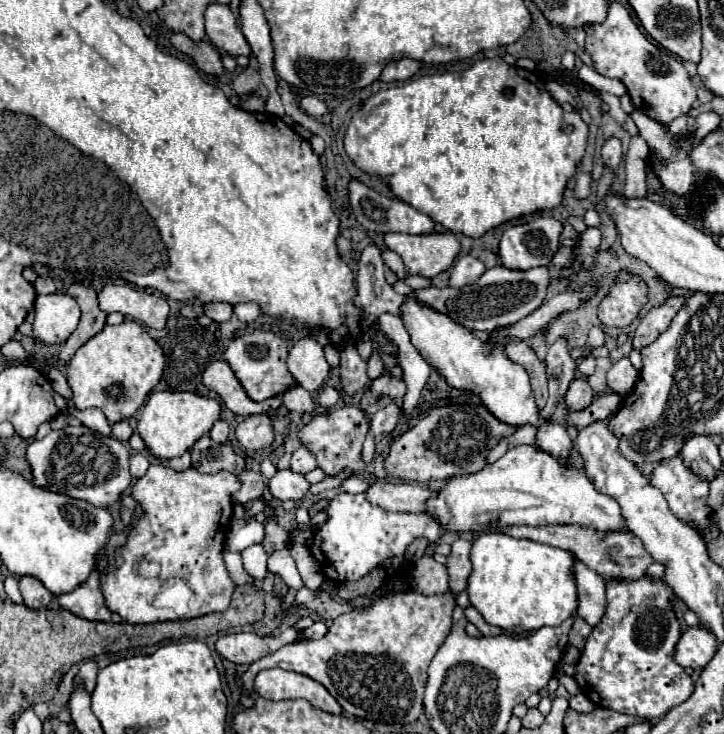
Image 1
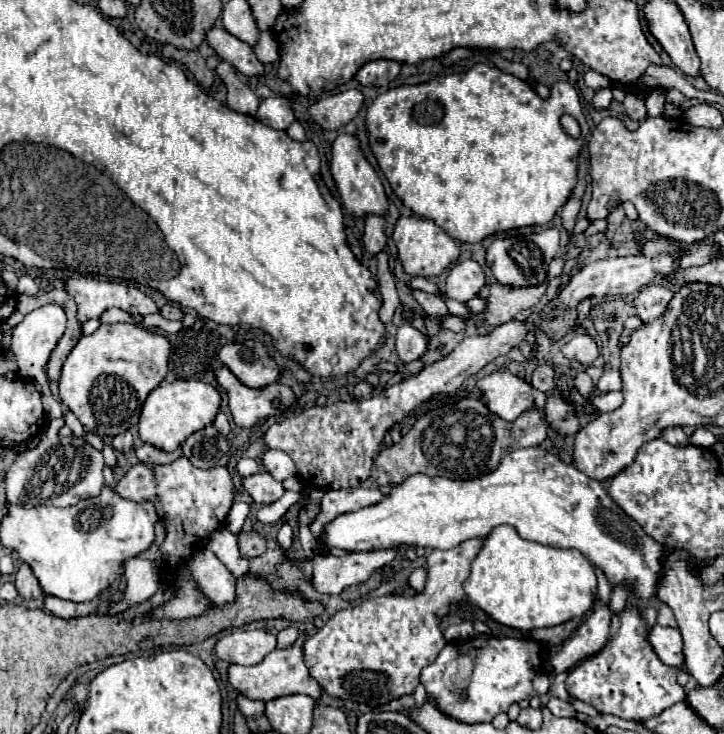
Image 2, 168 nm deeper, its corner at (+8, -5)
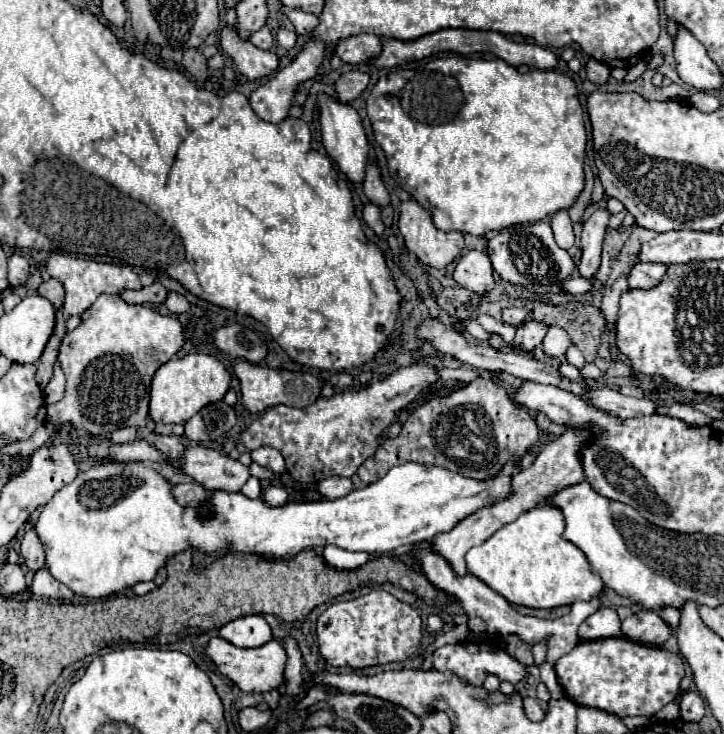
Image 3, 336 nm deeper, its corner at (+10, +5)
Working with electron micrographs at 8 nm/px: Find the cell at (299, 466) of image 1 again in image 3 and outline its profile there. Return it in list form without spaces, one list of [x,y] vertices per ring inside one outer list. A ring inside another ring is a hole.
[[[269,446],[257,448],[257,450],[251,452],[251,458],[253,458],[253,462],[257,462],[259,466],[269,468],[269,470],[273,470],[273,472],[277,472],[277,474],[285,472],[285,460],[283,460],[281,452],[275,450],[275,448],[269,448]]]

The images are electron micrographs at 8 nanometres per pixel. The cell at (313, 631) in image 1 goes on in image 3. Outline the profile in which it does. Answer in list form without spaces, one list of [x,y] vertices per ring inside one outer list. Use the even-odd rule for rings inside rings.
[[[215,636],[207,642],[205,656],[217,666],[221,674],[231,678],[243,692],[267,692],[267,690],[275,690],[283,682],[287,654],[277,640],[271,640],[259,648],[237,648],[229,644],[225,638]]]

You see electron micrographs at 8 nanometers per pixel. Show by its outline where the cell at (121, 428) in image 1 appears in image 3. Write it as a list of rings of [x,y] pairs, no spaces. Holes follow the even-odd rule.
[[[117,428],[115,432],[111,432],[111,440],[117,444],[133,442],[135,438],[137,438],[137,428]]]

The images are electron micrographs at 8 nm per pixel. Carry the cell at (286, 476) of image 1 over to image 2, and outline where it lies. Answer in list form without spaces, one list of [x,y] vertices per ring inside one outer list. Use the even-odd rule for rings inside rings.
[[[267,472],[243,478],[243,488],[251,494],[251,498],[257,504],[273,504],[285,494],[283,482],[271,478],[271,474],[267,474]]]

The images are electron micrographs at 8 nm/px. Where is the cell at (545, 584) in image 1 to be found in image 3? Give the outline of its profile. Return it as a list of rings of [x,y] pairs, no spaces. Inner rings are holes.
[[[543,504],[521,514],[515,522],[497,530],[489,540],[479,546],[473,546],[467,552],[467,568],[473,576],[483,580],[495,592],[499,592],[507,602],[529,606],[529,608],[557,608],[563,604],[573,604],[577,600],[593,600],[605,588],[603,580],[591,572],[585,554],[563,538],[565,518],[563,512],[553,504]]]

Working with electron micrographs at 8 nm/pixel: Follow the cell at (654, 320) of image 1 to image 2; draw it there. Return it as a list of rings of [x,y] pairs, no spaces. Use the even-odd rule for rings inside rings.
[[[645,286],[641,294],[635,298],[637,316],[641,318],[643,324],[653,322],[655,318],[659,318],[659,314],[663,314],[671,298],[673,290],[669,290],[667,286]]]

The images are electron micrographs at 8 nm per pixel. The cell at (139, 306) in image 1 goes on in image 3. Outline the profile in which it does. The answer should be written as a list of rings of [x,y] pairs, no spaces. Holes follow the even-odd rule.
[[[51,252],[45,260],[45,268],[47,268],[47,274],[51,278],[59,280],[65,288],[65,302],[63,302],[65,318],[81,316],[97,300],[97,296],[103,294],[103,292],[119,294],[127,288],[131,288],[131,290],[141,288],[139,276],[129,266],[103,264],[103,262],[95,262],[95,260],[81,260],[81,258],[73,258],[73,256],[63,256],[59,252]]]

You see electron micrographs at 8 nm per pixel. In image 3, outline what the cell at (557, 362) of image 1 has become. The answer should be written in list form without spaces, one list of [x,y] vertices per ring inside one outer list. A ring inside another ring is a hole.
[[[597,208],[583,222],[583,232],[581,232],[583,256],[577,268],[585,278],[593,276],[601,264],[601,246],[603,246],[603,236],[609,226],[609,218],[611,218],[611,212],[607,208]]]

